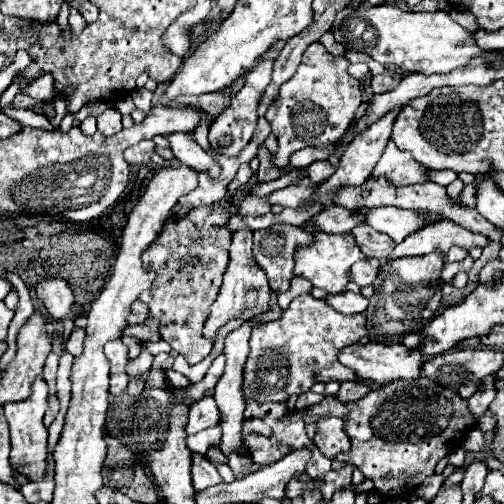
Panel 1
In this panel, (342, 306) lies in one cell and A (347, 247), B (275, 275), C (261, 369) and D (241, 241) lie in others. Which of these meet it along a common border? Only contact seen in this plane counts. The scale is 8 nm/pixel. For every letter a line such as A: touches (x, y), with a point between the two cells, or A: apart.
A: touches (336, 294)
B: apart
C: touches (340, 311)
D: apart

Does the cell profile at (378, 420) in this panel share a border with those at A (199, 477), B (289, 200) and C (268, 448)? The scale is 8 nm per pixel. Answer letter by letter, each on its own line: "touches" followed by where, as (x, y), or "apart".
A: apart
B: apart
C: touches (298, 417)

